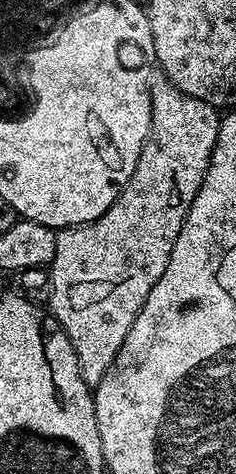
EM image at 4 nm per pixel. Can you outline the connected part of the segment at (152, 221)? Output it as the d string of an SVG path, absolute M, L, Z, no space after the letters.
M166 80L156 81L151 87L151 131L141 148L133 176L129 176L117 200L113 200L113 204L109 204L97 220L80 226L66 226L57 233L57 252L49 267L49 313L69 336L87 386L98 386L101 376L109 372L121 344L125 344L125 336L129 336L129 328L133 328L133 320L137 320L153 284L161 280L165 264L169 264L181 224L185 224L185 216L205 180L205 172L217 144L220 117L220 111L205 100L197 100L181 92Z

